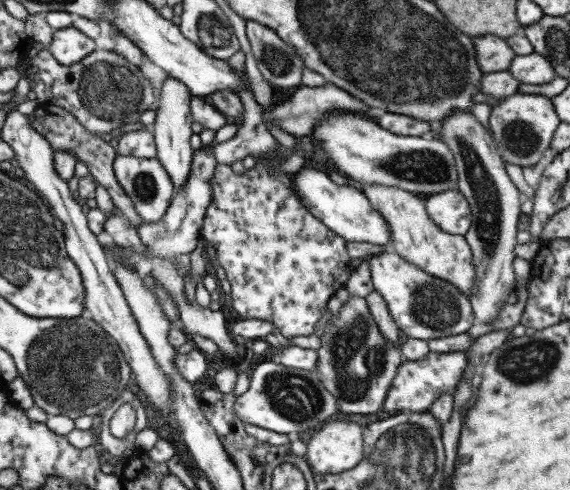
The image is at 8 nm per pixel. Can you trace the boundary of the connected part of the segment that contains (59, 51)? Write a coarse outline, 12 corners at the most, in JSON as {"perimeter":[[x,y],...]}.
{"perimeter":[[75,27],[55,29],[48,49],[72,66],[97,48]]}

